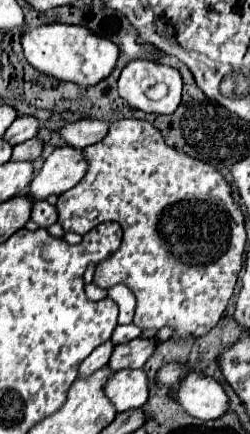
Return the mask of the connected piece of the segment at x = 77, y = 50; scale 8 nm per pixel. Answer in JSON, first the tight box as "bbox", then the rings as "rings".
{"bbox":[21,23,119,87],"rings":[[[49,23],[27,29],[21,33],[21,45],[25,51],[25,59],[41,73],[53,75],[59,81],[71,81],[85,87],[103,81],[113,71],[119,57],[117,45],[113,45],[109,39],[95,35],[87,27],[65,23]]]}

